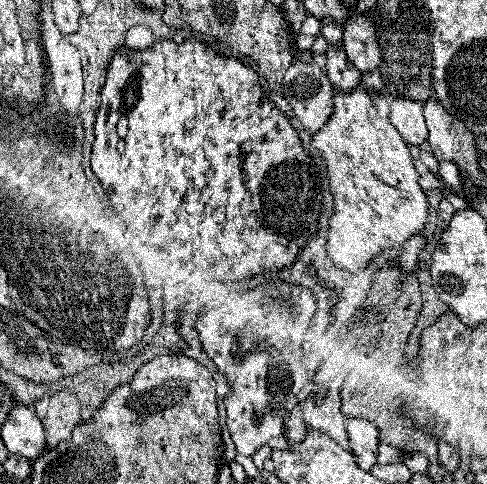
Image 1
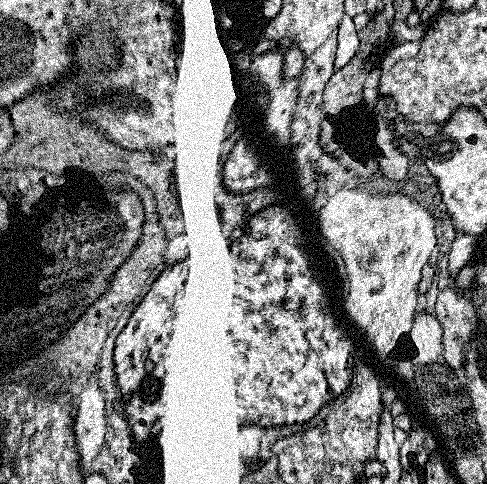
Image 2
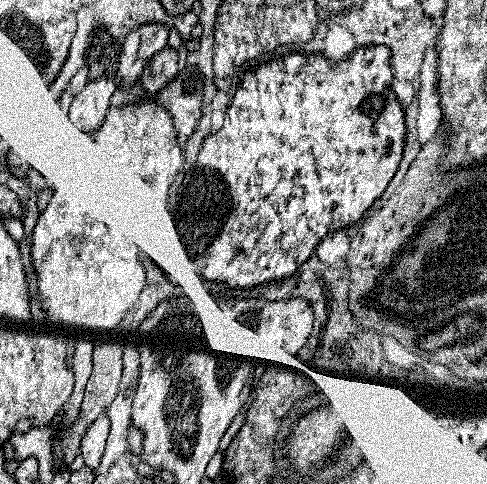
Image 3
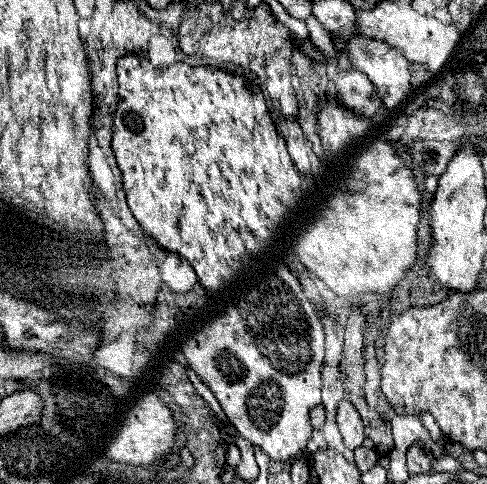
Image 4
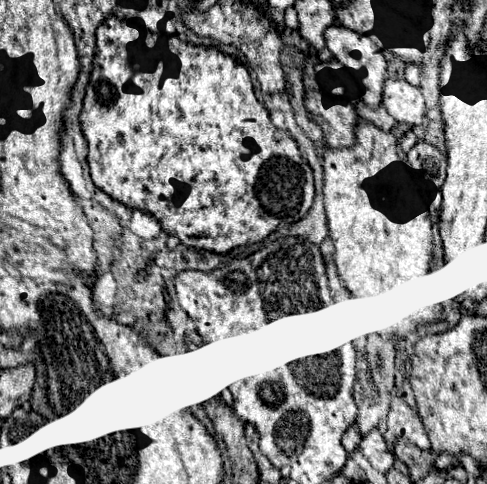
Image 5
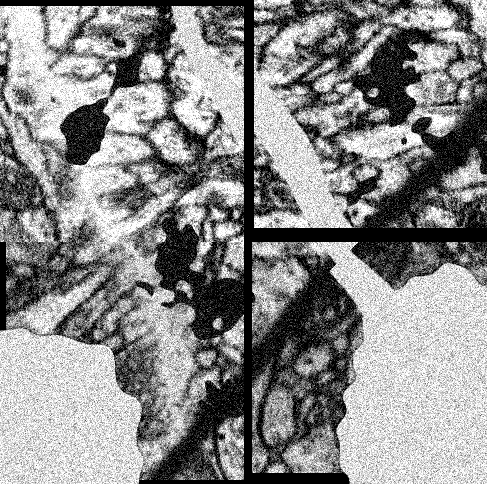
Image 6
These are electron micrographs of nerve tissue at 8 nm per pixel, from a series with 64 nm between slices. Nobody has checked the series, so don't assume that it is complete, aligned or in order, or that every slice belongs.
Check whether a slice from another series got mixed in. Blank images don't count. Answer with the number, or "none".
6

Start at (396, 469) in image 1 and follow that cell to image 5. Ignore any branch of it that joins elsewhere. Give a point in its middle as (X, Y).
(400, 483)

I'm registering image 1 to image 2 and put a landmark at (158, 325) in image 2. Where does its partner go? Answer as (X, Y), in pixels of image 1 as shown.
(128, 171)

